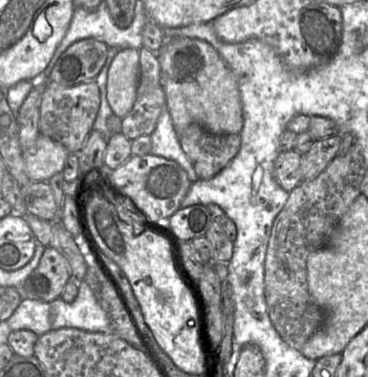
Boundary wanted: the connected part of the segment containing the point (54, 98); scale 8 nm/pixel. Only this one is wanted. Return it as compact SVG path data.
M95 80L65 87L48 83L39 104L40 134L61 143L70 153L77 153L83 147L100 106L100 91Z

